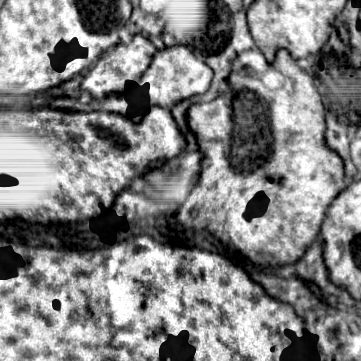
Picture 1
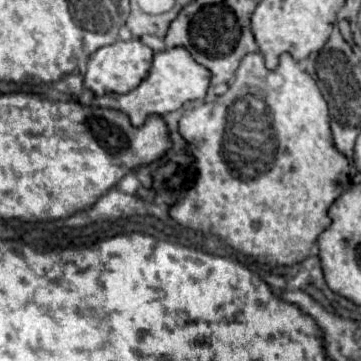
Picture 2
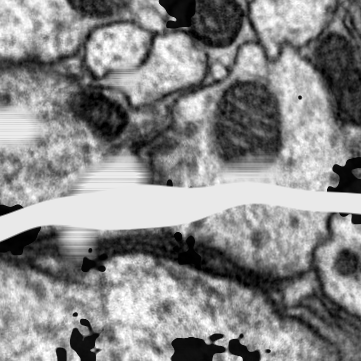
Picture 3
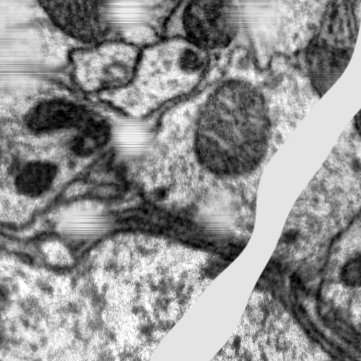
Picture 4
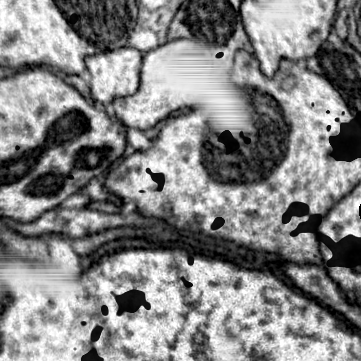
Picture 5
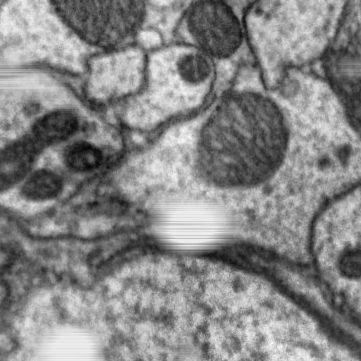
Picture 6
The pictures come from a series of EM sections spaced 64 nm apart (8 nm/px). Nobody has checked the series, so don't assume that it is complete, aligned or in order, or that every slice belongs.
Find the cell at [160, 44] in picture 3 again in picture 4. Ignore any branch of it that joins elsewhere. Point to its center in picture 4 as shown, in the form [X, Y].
[171, 70]

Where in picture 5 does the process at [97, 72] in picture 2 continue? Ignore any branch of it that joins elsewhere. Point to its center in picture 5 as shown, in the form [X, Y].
[115, 75]

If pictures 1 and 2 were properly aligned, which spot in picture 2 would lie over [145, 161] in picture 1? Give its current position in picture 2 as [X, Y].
[144, 161]

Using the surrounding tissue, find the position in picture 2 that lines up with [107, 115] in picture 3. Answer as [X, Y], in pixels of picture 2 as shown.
[108, 135]

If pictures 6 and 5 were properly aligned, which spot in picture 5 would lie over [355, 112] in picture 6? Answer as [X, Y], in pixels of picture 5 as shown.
[357, 105]

